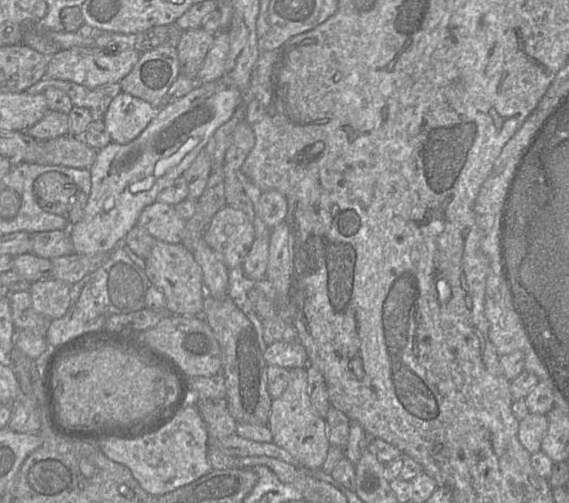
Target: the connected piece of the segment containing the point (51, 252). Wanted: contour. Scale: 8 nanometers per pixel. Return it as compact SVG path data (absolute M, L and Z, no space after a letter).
M52 230L32 235L31 253L52 259L74 253L68 230Z

